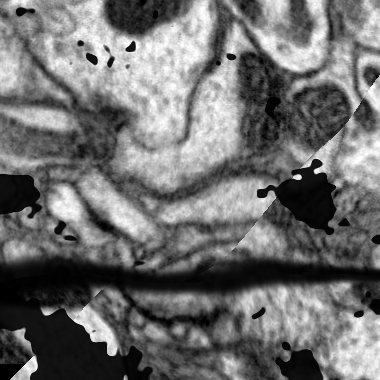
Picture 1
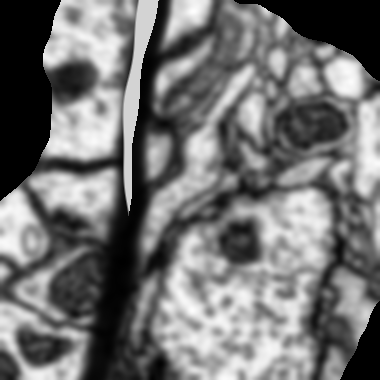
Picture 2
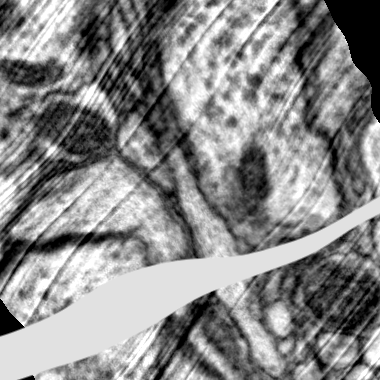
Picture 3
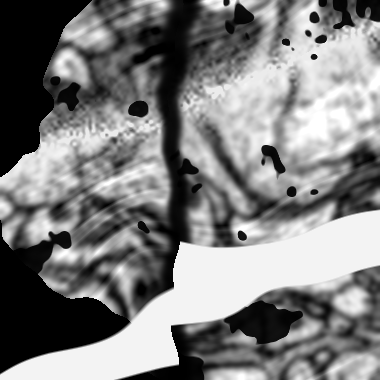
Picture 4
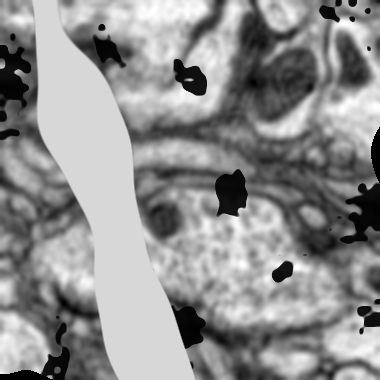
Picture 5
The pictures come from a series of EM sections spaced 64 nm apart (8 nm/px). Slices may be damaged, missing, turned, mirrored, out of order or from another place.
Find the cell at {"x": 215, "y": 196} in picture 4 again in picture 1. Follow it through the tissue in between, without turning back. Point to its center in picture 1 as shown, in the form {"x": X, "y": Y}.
{"x": 183, "y": 240}

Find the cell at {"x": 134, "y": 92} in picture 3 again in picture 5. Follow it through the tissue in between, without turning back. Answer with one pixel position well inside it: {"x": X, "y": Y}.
{"x": 293, "y": 154}

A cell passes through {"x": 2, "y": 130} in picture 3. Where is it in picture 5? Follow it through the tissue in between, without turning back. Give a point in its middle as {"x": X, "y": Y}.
{"x": 317, "y": 0}

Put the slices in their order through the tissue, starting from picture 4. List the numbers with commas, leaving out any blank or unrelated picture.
4, 1, 5, 2, 3

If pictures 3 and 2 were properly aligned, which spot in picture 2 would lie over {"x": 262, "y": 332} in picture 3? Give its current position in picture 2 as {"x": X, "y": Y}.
{"x": 237, "y": 98}

